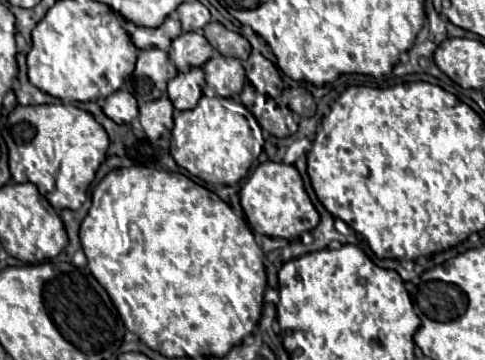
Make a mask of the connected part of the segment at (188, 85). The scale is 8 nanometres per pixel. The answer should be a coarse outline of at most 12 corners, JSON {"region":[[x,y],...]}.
{"region":[[203,69],[179,73],[167,93],[175,109],[193,109],[203,95]]}

